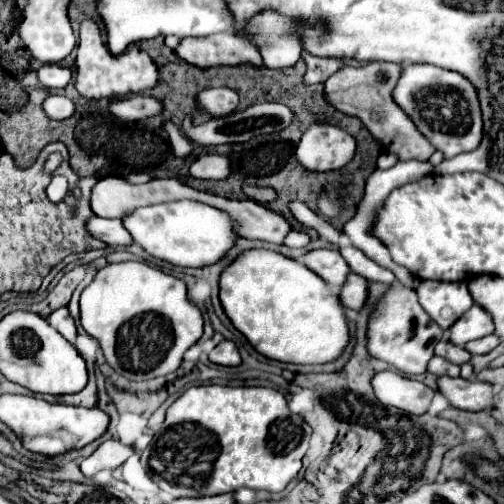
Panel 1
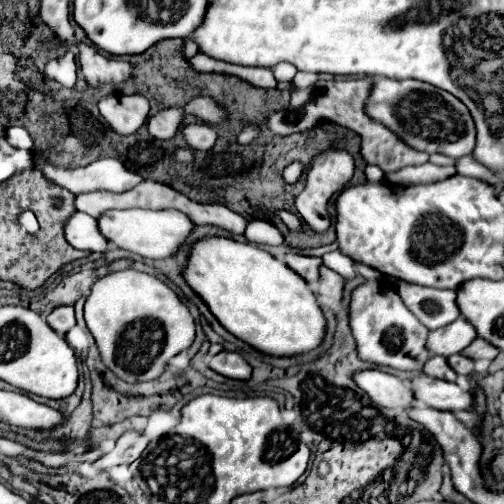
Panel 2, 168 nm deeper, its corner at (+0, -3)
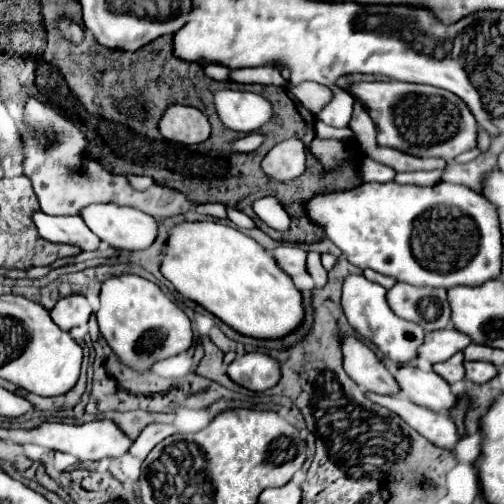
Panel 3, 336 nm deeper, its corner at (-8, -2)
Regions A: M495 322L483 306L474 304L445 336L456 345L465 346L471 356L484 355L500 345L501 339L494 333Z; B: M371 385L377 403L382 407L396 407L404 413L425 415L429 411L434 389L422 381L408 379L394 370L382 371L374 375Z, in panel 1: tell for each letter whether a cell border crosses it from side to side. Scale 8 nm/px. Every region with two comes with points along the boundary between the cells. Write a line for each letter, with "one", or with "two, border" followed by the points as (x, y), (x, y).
A: two, border (493, 333), (478, 336), (475, 339), (469, 340), (465, 345)
B: one

